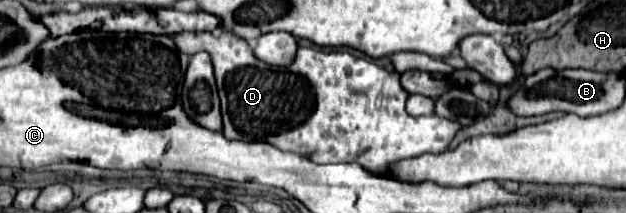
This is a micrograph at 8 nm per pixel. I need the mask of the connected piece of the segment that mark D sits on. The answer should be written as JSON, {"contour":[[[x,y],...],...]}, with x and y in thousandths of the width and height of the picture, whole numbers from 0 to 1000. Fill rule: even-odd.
{"contour":[[[350,136],[343,155],[289,155],[280,164],[280,202],[302,258],[315,239],[334,239],[343,315],[347,427],[353,455],[356,634],[363,653],[423,653],[452,709],[474,709],[494,746],[503,746],[503,765],[570,756],[593,803],[621,812],[621,784],[644,746],[657,746],[676,718],[714,709],[717,671],[736,606],[733,577],[698,549],[695,531],[657,549],[647,521],[647,474],[653,446],[637,390],[637,343],[618,333],[554,239],[519,249],[500,221],[478,221],[465,305],[436,315],[414,286],[404,258],[401,211],[363,136]]]}

